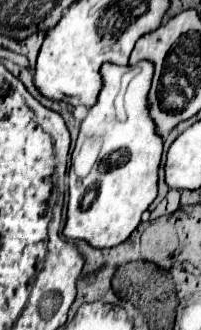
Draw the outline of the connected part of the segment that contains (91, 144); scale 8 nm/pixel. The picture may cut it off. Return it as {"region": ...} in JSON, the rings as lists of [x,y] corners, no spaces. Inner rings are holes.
{"region":[[[139,61],[133,67],[119,67],[113,63],[105,63],[101,69],[103,77],[103,89],[97,97],[95,107],[89,109],[87,119],[81,123],[81,133],[73,151],[73,165],[69,169],[69,203],[67,203],[67,219],[63,227],[63,235],[67,239],[75,241],[85,241],[95,249],[109,249],[125,239],[137,229],[143,211],[155,201],[157,197],[157,171],[161,163],[161,153],[163,153],[163,141],[155,133],[155,123],[149,117],[149,107],[147,107],[147,93],[151,87],[151,77],[153,77],[153,65],[149,61]],[[79,157],[85,159],[89,157],[91,169],[87,175],[77,175],[75,171],[75,161]]]}

